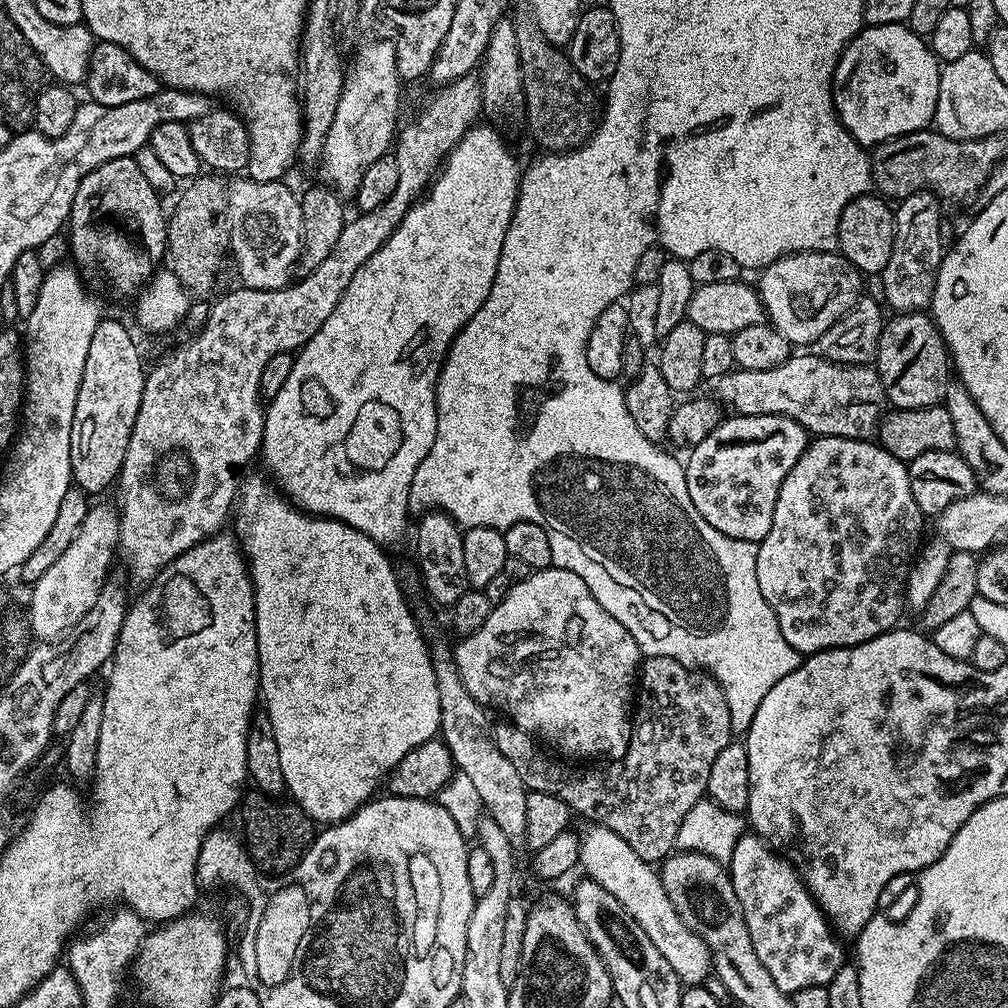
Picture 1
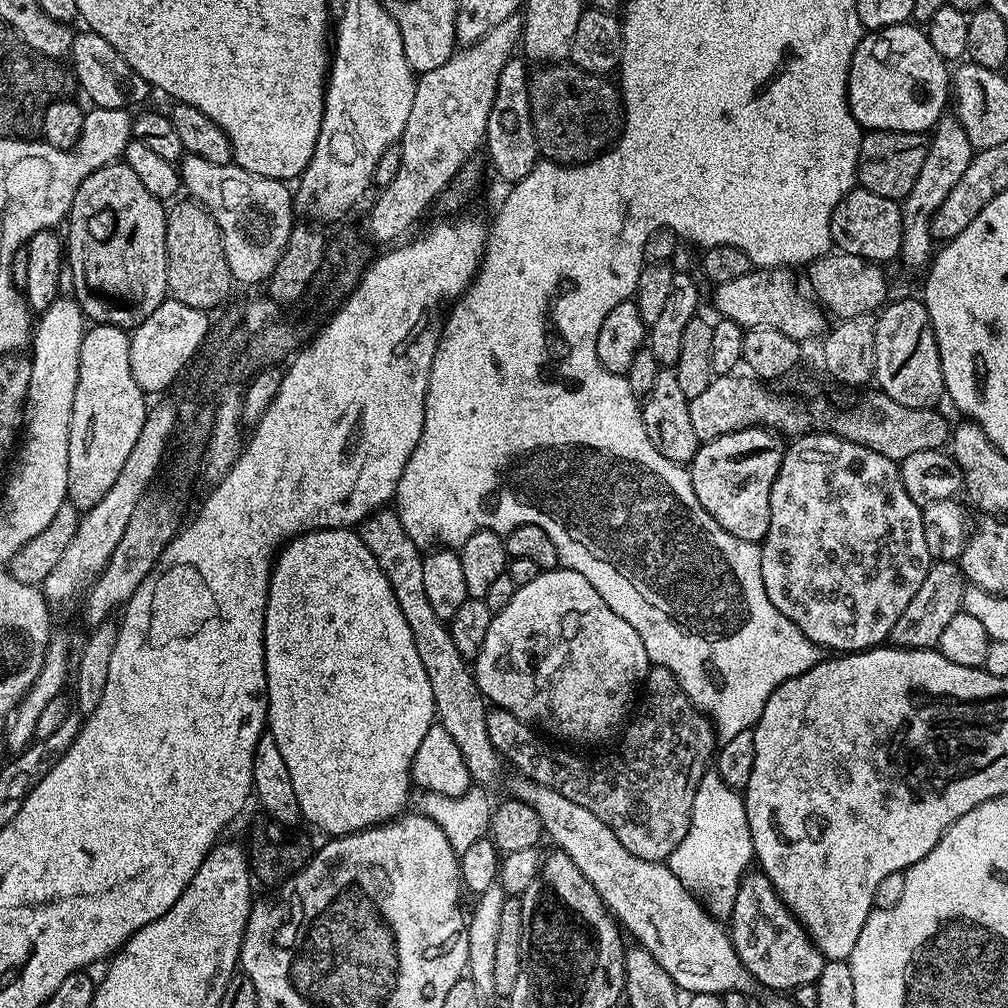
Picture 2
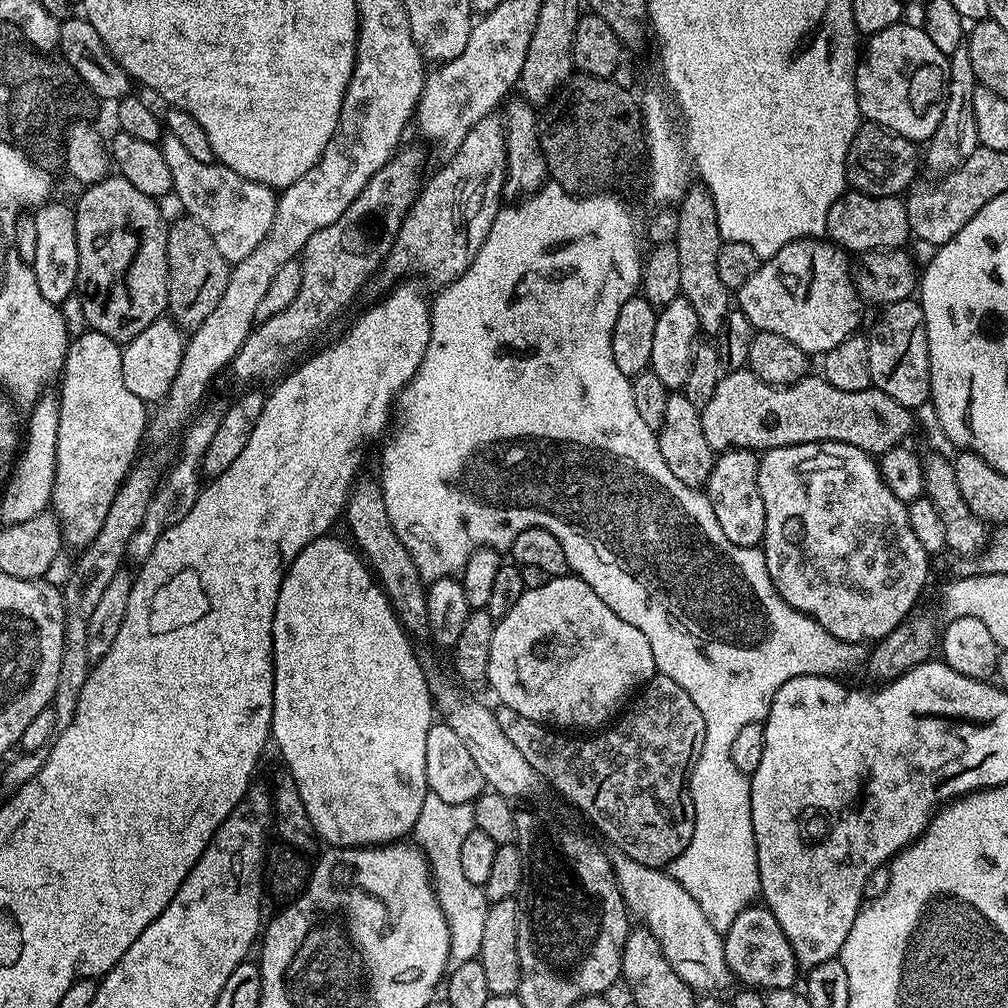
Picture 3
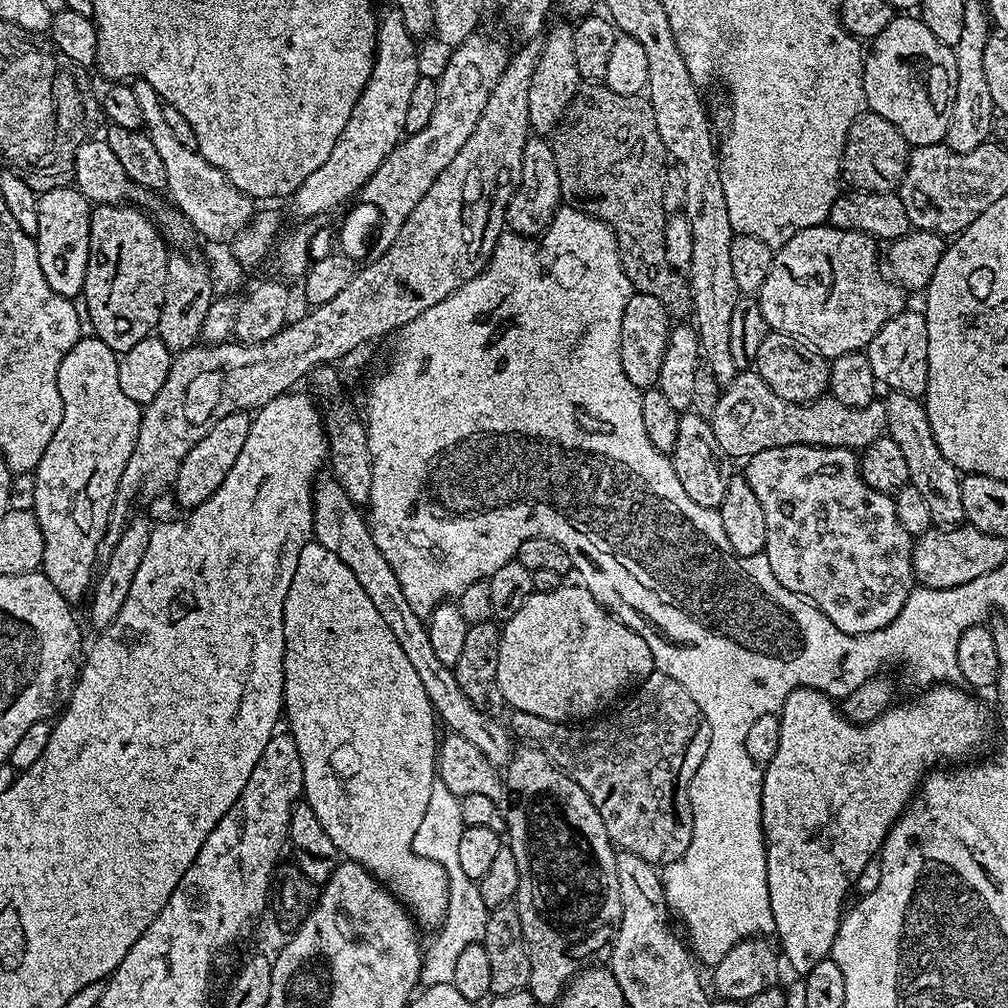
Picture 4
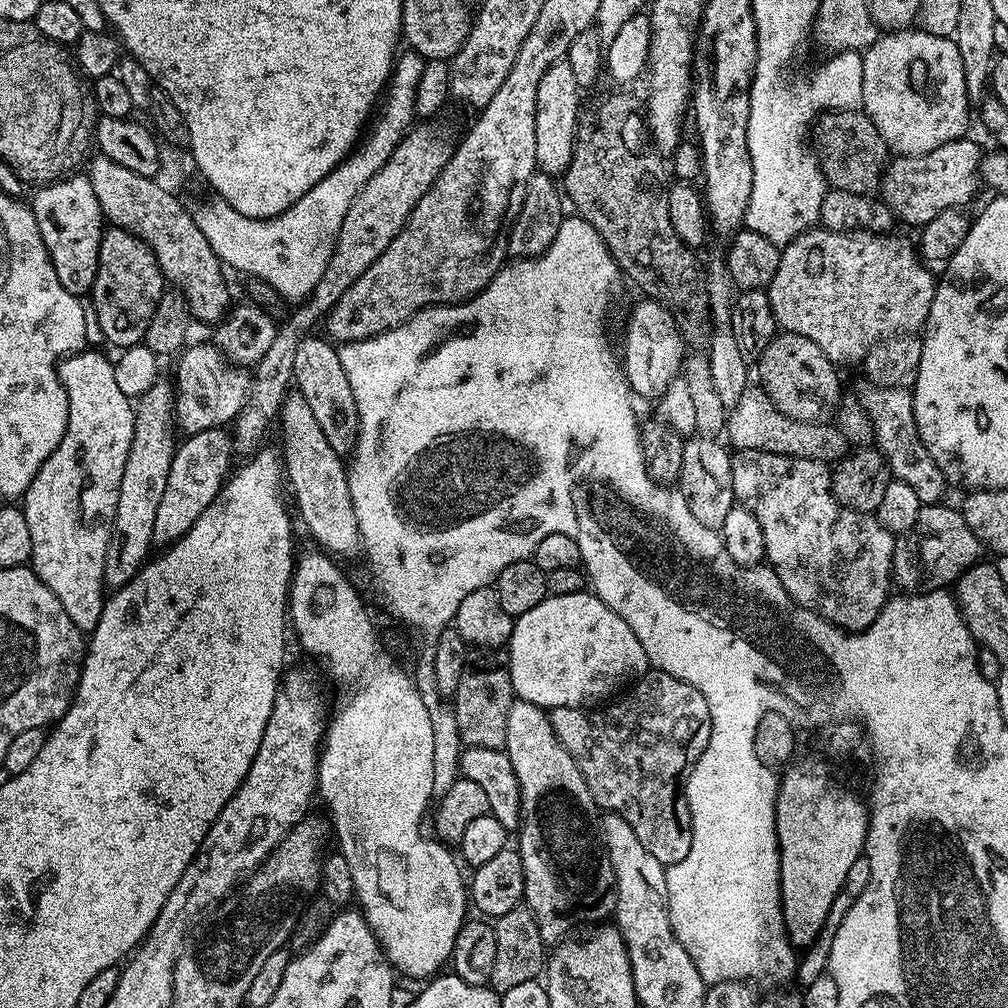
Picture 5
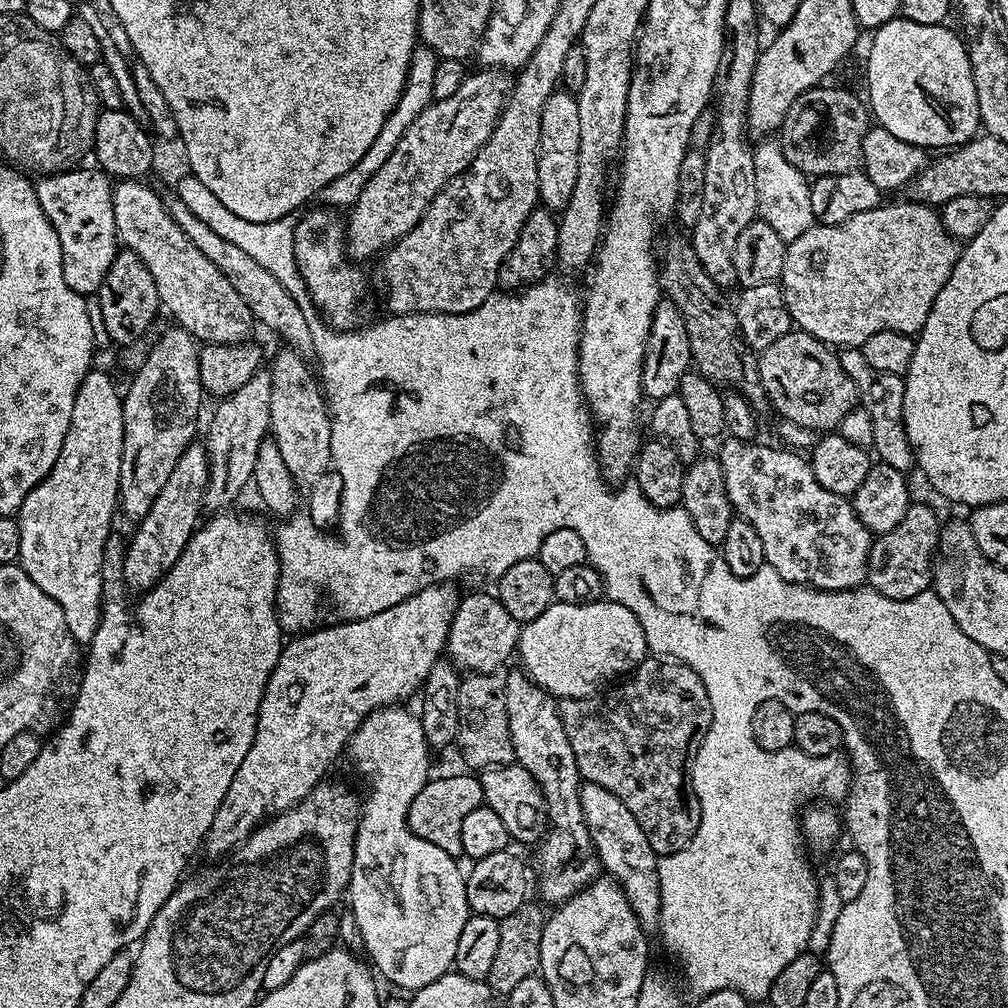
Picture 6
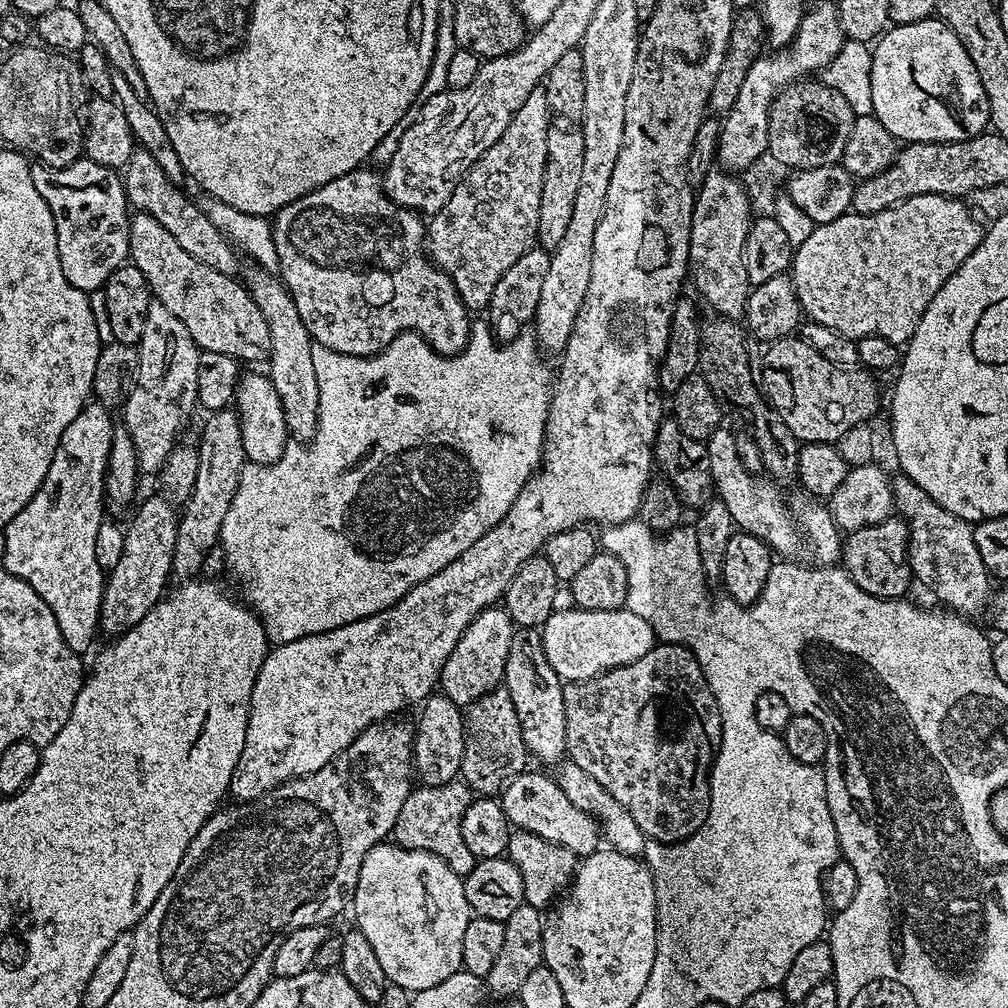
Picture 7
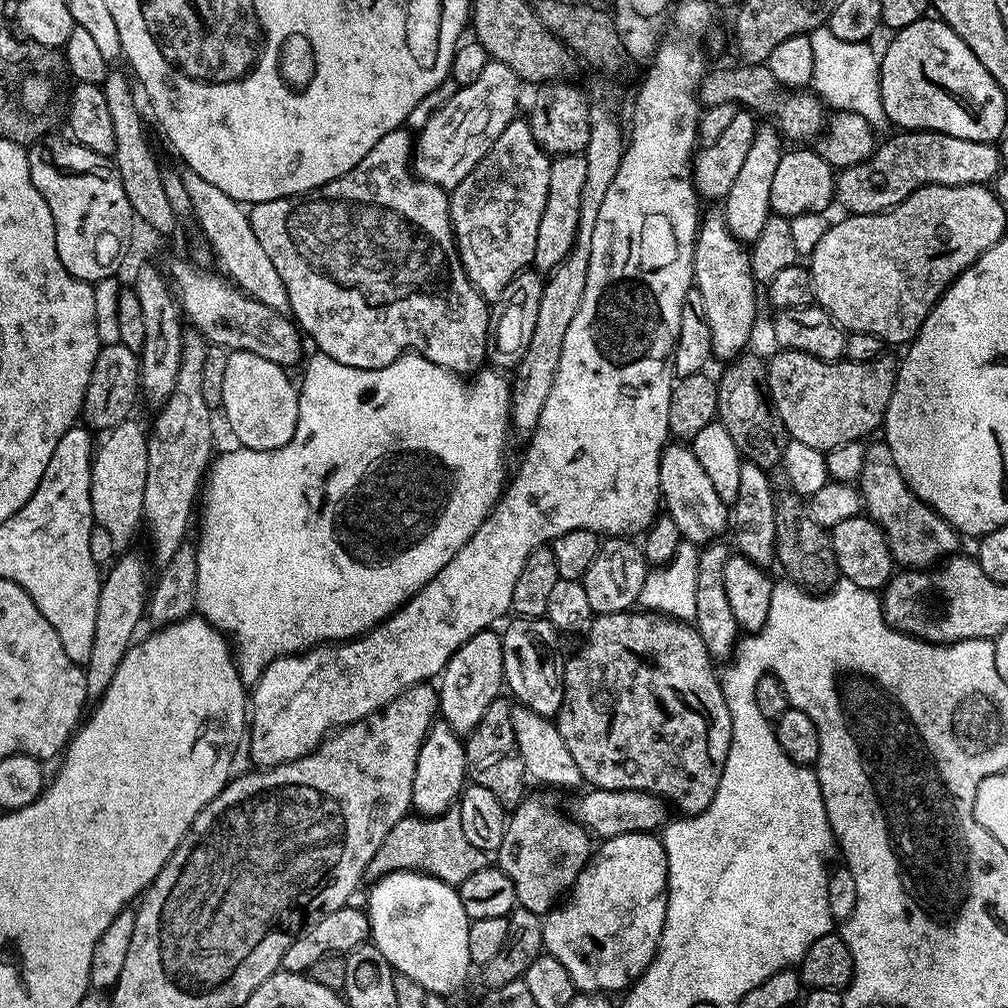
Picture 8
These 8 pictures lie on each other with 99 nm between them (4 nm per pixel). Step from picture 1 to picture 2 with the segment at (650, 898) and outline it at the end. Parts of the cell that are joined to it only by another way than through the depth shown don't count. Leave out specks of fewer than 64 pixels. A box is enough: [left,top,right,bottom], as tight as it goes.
[511,775,757,993]

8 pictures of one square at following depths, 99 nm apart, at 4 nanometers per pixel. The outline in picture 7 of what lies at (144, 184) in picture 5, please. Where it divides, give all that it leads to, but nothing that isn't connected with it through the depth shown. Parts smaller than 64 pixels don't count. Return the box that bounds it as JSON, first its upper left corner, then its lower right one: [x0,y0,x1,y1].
[128,212,272,362]

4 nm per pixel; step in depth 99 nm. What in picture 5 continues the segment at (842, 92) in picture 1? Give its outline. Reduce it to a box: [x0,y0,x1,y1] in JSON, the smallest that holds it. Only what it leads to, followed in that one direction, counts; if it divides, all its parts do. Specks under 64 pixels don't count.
[862,27,970,150]

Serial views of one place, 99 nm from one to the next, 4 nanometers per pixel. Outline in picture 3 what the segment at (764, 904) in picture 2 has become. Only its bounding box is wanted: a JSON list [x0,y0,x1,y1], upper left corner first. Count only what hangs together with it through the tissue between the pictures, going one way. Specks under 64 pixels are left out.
[723,906,797,990]

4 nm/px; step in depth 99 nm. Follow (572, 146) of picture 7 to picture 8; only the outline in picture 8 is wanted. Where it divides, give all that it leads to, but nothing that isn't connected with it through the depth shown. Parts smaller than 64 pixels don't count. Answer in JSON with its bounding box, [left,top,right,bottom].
[532,154,586,269]

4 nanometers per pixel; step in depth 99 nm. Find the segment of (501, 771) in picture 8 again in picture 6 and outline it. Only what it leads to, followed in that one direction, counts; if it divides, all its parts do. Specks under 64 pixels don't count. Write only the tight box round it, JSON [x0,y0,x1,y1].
[455,672,515,770]

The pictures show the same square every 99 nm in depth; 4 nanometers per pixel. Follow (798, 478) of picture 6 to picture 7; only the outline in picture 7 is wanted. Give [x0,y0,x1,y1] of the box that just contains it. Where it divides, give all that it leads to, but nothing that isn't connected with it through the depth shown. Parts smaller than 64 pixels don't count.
[708,426,842,566]

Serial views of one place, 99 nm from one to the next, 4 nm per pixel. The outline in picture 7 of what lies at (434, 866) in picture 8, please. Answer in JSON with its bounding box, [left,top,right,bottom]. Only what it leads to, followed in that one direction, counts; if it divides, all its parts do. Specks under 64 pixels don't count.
[390,778,476,878]

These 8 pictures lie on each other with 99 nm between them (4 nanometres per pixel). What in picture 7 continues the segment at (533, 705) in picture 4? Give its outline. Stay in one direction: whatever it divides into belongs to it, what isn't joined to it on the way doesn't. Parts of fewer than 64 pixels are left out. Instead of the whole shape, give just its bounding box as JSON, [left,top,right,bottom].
[542,607,658,681]

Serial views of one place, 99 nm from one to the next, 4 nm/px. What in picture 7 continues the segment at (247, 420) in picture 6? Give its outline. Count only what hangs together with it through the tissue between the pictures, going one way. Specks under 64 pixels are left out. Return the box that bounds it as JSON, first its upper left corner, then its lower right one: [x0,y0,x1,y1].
[172,407,246,582]

